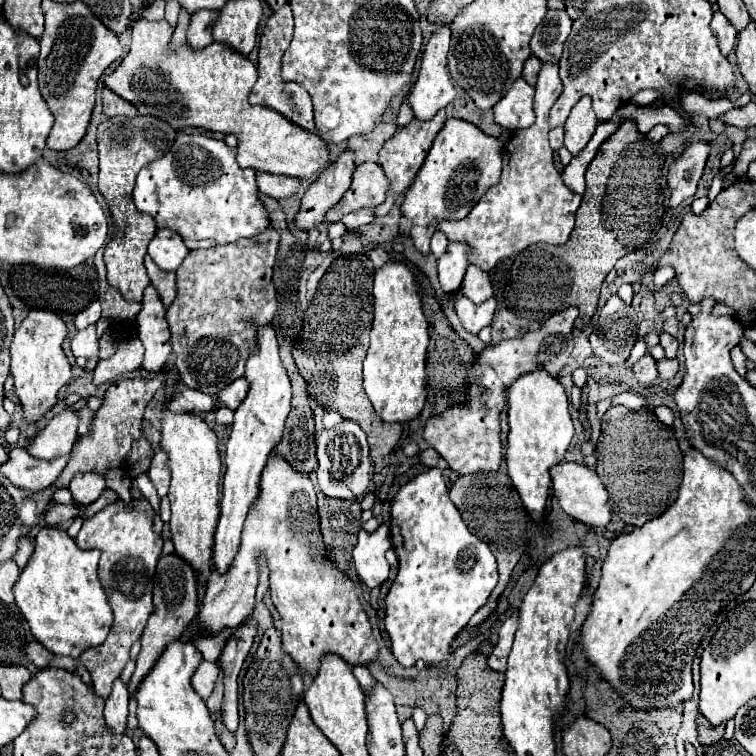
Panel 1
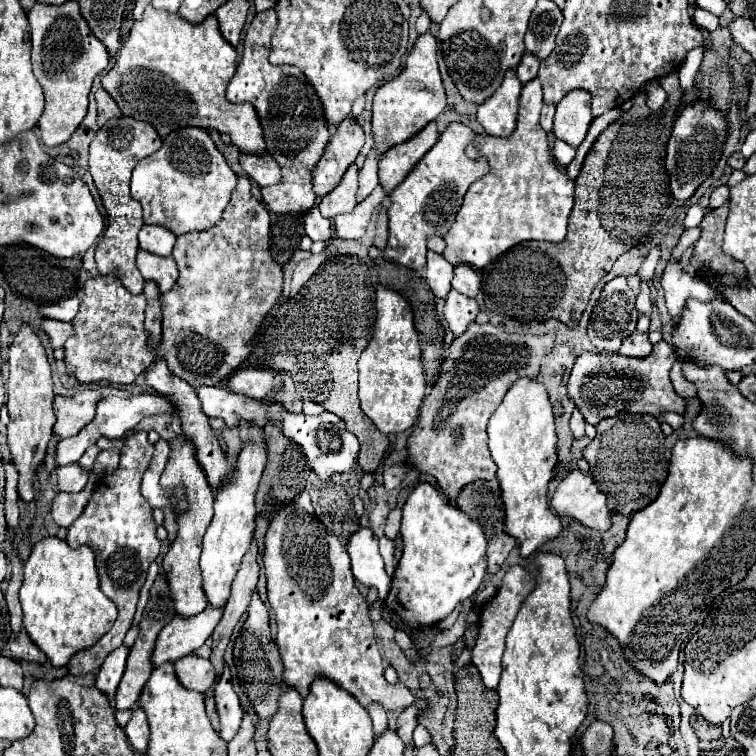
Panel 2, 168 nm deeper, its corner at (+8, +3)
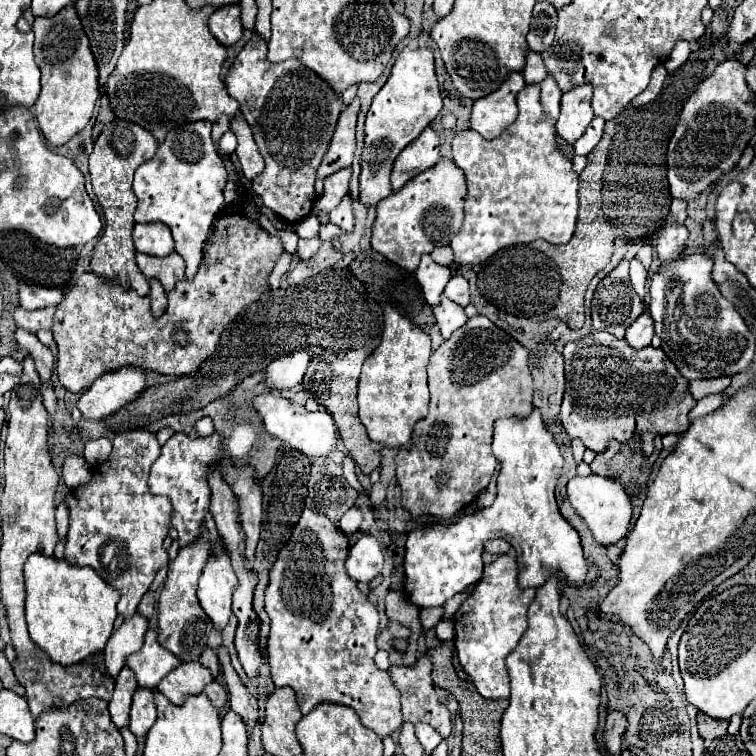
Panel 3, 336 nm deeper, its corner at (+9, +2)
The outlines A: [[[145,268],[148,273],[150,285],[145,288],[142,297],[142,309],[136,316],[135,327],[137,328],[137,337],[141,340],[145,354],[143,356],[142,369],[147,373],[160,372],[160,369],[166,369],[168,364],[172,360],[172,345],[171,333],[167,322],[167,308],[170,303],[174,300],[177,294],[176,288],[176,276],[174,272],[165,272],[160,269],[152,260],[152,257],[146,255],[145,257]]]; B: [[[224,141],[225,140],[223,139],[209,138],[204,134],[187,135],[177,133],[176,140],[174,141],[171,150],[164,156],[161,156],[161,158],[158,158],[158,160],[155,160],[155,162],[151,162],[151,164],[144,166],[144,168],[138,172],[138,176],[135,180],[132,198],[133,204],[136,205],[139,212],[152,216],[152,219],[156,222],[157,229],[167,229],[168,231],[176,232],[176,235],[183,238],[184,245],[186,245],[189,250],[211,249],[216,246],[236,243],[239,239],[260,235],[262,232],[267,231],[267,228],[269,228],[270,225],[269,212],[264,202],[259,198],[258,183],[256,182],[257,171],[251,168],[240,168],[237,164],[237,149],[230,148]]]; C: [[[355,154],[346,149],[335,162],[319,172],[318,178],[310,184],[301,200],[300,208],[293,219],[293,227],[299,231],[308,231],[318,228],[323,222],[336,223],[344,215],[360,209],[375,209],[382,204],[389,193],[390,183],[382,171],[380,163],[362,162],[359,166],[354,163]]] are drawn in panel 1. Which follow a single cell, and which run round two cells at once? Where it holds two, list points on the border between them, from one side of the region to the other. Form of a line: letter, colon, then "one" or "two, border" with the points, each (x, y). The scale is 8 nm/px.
A: two, border (150, 285), (157, 292), (161, 304), (166, 309)
B: one
C: two, border (356, 166), (351, 174), (349, 187), (325, 214), (325, 221)

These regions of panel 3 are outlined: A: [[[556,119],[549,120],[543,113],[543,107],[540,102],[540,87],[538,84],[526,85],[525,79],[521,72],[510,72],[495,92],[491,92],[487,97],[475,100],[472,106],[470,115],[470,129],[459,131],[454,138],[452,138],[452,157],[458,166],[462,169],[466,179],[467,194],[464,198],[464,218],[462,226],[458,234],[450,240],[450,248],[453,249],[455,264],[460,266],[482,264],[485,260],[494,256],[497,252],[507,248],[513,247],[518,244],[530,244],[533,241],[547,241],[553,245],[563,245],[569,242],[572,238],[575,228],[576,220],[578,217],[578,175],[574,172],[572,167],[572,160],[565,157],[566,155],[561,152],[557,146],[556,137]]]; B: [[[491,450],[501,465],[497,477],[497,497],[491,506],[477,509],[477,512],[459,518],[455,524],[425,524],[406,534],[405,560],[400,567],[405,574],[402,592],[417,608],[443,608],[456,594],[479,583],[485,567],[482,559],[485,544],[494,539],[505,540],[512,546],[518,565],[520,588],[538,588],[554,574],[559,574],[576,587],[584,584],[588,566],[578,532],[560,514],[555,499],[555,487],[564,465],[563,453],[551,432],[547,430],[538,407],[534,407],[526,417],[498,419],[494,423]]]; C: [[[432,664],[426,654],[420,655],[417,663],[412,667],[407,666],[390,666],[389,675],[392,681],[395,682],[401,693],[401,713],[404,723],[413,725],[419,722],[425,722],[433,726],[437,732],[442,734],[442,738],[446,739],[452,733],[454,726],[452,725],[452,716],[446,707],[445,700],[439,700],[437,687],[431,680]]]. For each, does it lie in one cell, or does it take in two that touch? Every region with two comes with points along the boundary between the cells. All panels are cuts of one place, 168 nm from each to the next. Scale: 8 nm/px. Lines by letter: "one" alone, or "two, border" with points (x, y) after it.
A: two, border (525, 84), (515, 96), (517, 115), (500, 134), (486, 139), (474, 129), (470, 129)
B: one
C: one

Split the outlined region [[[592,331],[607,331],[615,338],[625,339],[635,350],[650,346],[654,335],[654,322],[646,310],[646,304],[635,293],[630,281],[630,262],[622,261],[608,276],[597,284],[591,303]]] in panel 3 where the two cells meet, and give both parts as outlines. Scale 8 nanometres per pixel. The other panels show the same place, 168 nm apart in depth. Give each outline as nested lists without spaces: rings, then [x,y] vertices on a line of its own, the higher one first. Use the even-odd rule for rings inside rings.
[[[622,261],[595,288],[591,303],[591,320],[593,321],[591,330],[607,331],[615,338],[624,339],[627,327],[631,326],[644,310],[646,310],[646,304],[635,293],[630,281],[630,262]]]
[[[644,310],[635,322],[632,322],[631,326],[627,327],[624,339],[631,348],[641,350],[646,346],[650,346],[653,335],[654,322],[647,310]]]

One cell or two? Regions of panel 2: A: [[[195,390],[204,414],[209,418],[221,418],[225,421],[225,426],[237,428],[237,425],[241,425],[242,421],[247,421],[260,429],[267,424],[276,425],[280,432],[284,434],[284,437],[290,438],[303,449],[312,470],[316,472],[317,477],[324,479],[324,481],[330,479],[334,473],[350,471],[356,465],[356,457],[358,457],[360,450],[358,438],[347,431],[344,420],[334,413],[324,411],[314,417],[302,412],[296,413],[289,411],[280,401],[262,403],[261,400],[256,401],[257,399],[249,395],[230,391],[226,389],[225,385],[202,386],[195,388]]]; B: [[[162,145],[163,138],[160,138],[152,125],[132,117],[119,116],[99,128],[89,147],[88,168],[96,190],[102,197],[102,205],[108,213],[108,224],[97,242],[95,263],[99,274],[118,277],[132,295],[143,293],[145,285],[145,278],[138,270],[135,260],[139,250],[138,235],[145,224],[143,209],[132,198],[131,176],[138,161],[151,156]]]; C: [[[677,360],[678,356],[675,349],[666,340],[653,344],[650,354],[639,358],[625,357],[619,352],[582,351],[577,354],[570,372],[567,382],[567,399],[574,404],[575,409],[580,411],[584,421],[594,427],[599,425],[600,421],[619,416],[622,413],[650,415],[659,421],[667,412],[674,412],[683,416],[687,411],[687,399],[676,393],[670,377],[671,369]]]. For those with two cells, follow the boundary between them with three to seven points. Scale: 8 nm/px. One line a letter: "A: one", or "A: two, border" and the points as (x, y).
A: one
B: one
C: one

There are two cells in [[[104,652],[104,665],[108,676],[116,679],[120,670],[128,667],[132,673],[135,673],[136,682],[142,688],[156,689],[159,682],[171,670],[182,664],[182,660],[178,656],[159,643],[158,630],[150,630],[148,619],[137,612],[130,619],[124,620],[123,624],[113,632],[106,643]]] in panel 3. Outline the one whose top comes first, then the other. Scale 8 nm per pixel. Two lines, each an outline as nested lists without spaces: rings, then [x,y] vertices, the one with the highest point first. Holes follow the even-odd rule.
[[[136,612],[113,632],[104,649],[104,665],[108,676],[116,679],[120,670],[125,667],[127,657],[143,646],[144,636],[148,629],[148,619]]]
[[[153,629],[147,630],[140,650],[130,654],[125,661],[125,667],[135,673],[139,687],[149,689],[156,689],[159,682],[180,664],[182,660],[159,643],[158,630]]]

